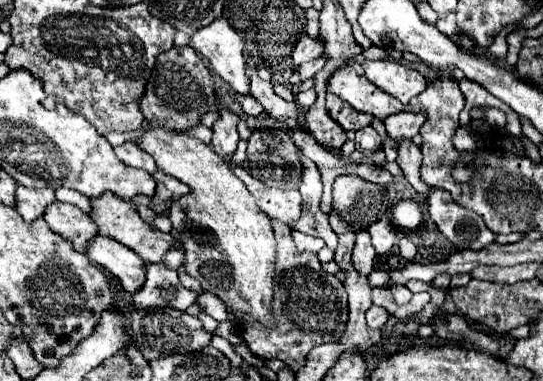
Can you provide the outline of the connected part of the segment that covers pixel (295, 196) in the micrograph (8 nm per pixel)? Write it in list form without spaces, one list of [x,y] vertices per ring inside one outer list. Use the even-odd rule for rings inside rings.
[[[241,165],[233,167],[233,173],[245,183],[251,195],[257,199],[257,205],[271,219],[277,219],[285,225],[293,225],[301,217],[301,193],[299,191],[283,191],[275,187],[263,185],[259,179],[251,177]]]

